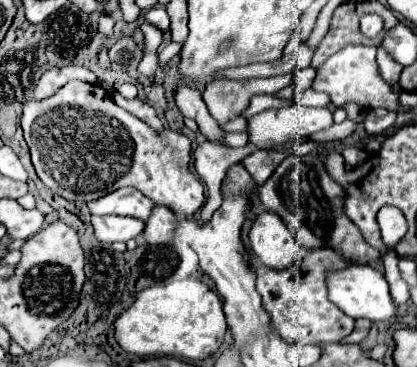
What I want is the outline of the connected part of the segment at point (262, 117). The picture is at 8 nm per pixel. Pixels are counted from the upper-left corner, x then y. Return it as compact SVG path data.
M293 103L289 107L281 107L281 109L267 109L257 113L255 117L249 119L249 143L253 143L257 149L271 149L277 145L283 145L287 141L301 141L307 139L309 135L329 129L333 125L333 113L331 109L323 107L303 107L299 103Z

